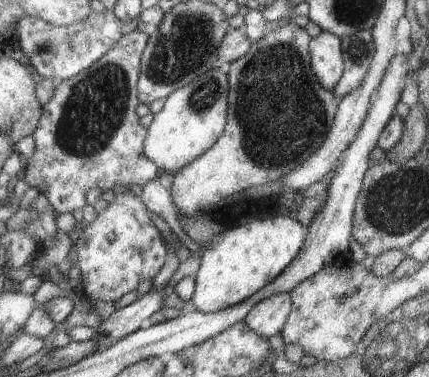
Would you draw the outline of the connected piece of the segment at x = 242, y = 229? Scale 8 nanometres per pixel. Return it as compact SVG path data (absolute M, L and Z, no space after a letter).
M266 217L244 221L234 229L226 229L216 235L202 255L202 263L198 269L198 283L192 297L196 311L202 313L218 313L240 303L246 303L250 295L272 283L288 263L296 257L304 243L304 235L308 227L294 217Z

